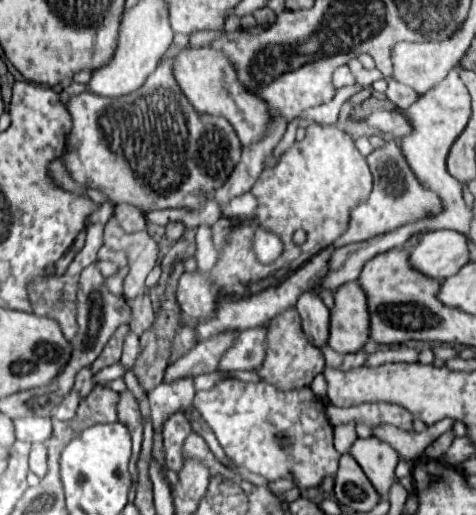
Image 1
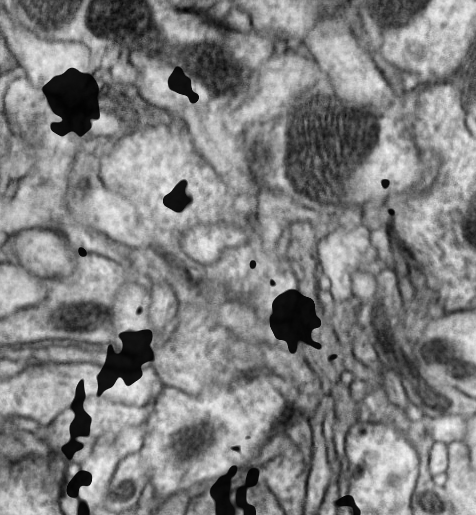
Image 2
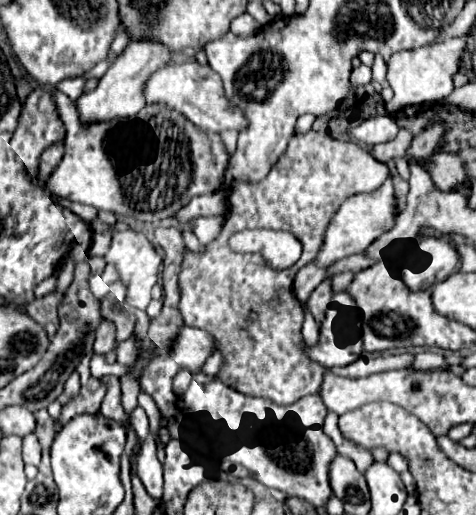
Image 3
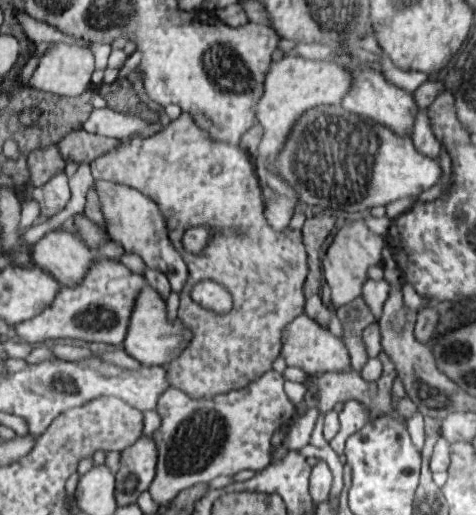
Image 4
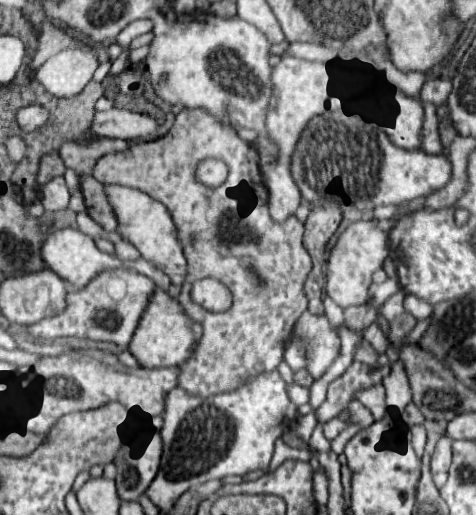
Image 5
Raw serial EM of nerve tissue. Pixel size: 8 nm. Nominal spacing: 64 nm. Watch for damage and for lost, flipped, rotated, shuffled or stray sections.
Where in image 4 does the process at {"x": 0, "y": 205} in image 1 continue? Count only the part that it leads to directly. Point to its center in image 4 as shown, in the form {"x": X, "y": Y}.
{"x": 450, "y": 260}

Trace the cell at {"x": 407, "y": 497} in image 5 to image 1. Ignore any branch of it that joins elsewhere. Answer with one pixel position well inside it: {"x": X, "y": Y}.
{"x": 94, "y": 469}

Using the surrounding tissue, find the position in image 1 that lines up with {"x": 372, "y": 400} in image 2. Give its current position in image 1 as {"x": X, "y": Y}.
{"x": 103, "y": 400}

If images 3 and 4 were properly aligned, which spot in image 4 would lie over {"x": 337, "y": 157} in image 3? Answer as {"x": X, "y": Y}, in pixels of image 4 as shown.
{"x": 143, "y": 150}

